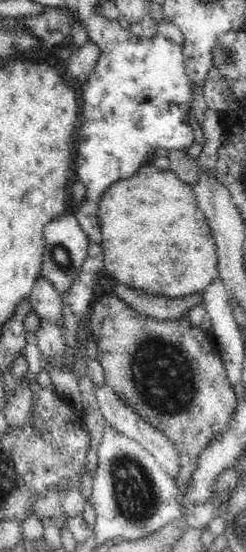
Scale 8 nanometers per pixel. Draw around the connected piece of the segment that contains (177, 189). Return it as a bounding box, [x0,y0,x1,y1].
[98,164,218,297]

